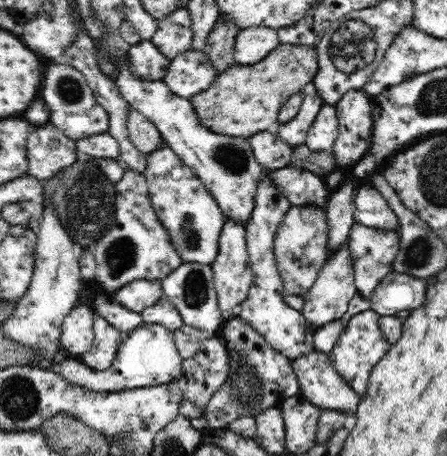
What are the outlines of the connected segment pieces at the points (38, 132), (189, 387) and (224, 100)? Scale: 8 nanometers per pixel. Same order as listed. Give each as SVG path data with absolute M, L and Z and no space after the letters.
M50 122L34 125L30 134L28 134L26 142L26 152L28 159L28 172L32 176L40 180L48 180L48 178L66 170L68 166L72 166L72 162L76 162L76 158L80 153L76 150L76 143L68 138L63 130L54 126Z
M210 335L200 342L200 351L194 356L183 359L184 376L178 380L183 398L193 402L201 412L214 392L226 382L231 372L231 362L223 338Z
M279 43L264 60L256 64L234 64L228 70L220 72L208 90L204 90L204 92L188 98L188 100L194 105L194 109L200 117L200 125L208 127L214 133L248 138L260 131L274 127L278 121L278 112L280 112L284 102L292 94L302 93L304 86L312 83L316 74L318 74L318 53L316 53L315 47Z

